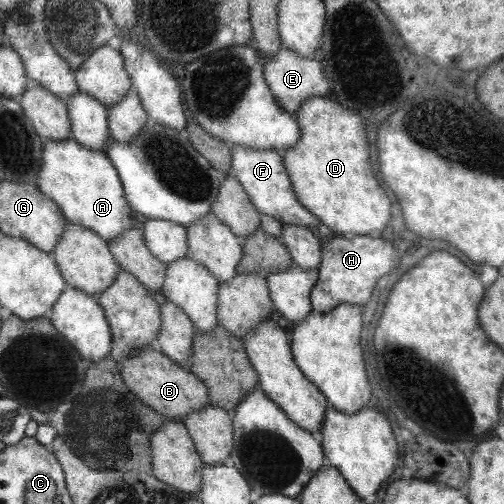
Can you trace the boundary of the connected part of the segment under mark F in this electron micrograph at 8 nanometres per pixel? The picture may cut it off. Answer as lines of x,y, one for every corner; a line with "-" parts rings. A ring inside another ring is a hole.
229,146
229,149
232,152
232,175
240,181
257,212
271,216
281,224
294,224
307,228
321,226
317,218
297,200
288,170
284,166
284,158
280,153
245,146

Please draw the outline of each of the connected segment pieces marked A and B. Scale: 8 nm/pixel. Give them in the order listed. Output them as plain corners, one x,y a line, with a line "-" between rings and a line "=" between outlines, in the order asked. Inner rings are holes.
71,137
61,141
45,142
43,139
43,149
43,164
35,178
35,185
49,200
60,205
67,222
96,232
106,242
120,238
131,229
124,186
116,167
104,152
84,148
=
153,346
143,348
138,356
117,364
125,386
140,396
144,405
165,416
166,420
181,422
191,412
210,406
205,383
189,373
186,368
159,353

